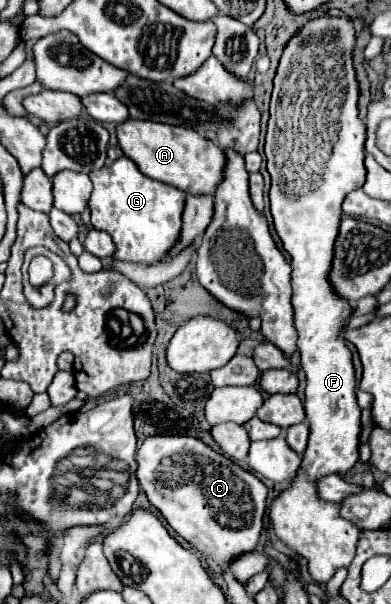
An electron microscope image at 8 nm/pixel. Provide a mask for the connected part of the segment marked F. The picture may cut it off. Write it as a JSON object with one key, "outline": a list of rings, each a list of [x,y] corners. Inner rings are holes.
{"outline":[[[321,16],[303,24],[285,44],[281,54],[271,94],[271,118],[267,126],[267,170],[271,174],[271,214],[275,230],[283,242],[283,248],[291,256],[291,284],[293,284],[293,310],[295,310],[295,328],[299,332],[297,348],[301,354],[301,366],[307,376],[305,388],[305,410],[309,420],[309,444],[303,454],[303,462],[289,488],[283,490],[269,508],[269,522],[277,538],[289,546],[297,556],[307,560],[309,574],[315,582],[327,584],[339,568],[347,568],[355,558],[355,548],[359,542],[361,530],[341,518],[339,502],[321,500],[317,492],[319,478],[329,474],[345,474],[359,460],[359,434],[361,434],[361,408],[355,398],[355,372],[351,364],[351,352],[341,338],[345,322],[351,314],[349,302],[335,298],[335,290],[327,282],[327,270],[333,258],[333,244],[339,232],[341,222],[341,202],[351,192],[363,186],[365,182],[365,122],[359,118],[359,82],[355,78],[353,66],[355,50],[355,24],[351,18],[339,16]]]}

